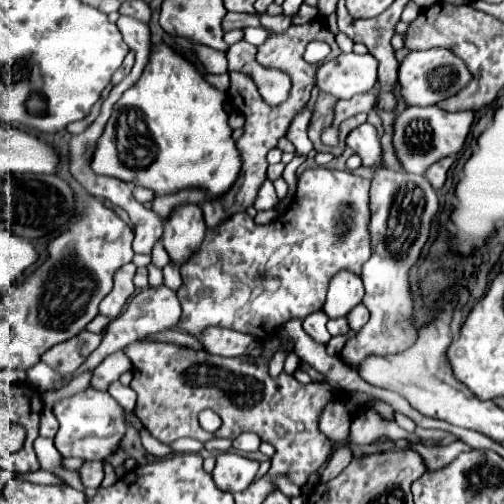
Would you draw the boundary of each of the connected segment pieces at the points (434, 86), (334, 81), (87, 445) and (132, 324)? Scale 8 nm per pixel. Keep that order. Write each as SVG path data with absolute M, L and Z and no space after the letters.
M429 49L429 51L411 51L399 67L399 87L407 105L435 105L443 99L457 95L473 79L465 61L453 55L449 49Z
M343 53L319 67L317 87L335 95L337 99L367 93L377 83L377 65L379 63L371 53Z
M87 387L81 393L75 393L67 399L57 401L53 407L53 415L59 421L59 431L55 435L55 447L63 457L103 461L121 449L121 443L127 431L125 411L107 391Z
M165 285L157 287L157 289L143 289L139 295L135 295L127 309L117 317L113 319L107 329L105 329L105 335L103 335L103 343L89 355L89 359L75 371L75 377L81 375L83 371L91 371L95 369L107 355L115 353L115 351L121 351L123 347L127 347L129 343L137 341L137 339L143 339L143 337L149 337L149 335L155 335L155 333L163 333L163 331L179 331L177 327L177 319L181 317L181 305L179 305L179 299L175 295L175 291L167 289Z

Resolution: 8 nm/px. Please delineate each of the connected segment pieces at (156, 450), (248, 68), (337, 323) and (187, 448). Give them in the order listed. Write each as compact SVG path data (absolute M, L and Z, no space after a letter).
M146 429L140 430L142 445L145 450L158 459L164 459L173 453L169 445L163 444L151 437Z
M239 41L239 43L231 45L227 51L229 71L243 71L243 73L255 75L261 69L255 63L255 53L257 53L257 47L247 43L247 41Z
M345 317L329 319L327 329L329 329L329 333L331 333L331 335L345 335L345 333L349 331L349 327L347 327L347 319L345 319Z
M179 439L171 447L177 453L199 453L203 449L203 443L201 441L195 441L195 439Z

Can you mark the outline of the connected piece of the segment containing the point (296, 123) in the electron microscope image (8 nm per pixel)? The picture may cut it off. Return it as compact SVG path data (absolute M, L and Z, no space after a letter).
M305 105L303 111L299 111L299 113L293 117L293 121L291 121L289 129L287 129L287 135L285 135L285 137L295 145L295 151L297 151L299 155L307 155L307 153L313 149L313 147L311 147L311 141L309 141L309 137L307 137L309 121L311 121L311 111L309 111L309 107Z

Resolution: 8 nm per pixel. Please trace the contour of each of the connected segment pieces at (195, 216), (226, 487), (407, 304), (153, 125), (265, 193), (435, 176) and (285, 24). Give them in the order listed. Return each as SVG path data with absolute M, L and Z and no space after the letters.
M197 205L177 207L167 219L163 231L163 247L169 253L169 259L179 267L187 263L191 255L199 251L205 231L203 213Z
M219 453L213 469L213 481L221 491L245 491L257 475L259 463L237 453Z
M363 123L353 129L347 137L347 147L351 147L361 157L363 167L373 169L369 223L373 255L361 271L361 281L365 287L363 305L369 309L371 317L365 327L345 343L341 351L341 359L353 367L361 363L367 355L401 353L417 341L417 331L411 321L413 297L409 289L409 269L417 263L421 255L439 203L433 187L423 175L411 175L405 171L393 171L383 167L379 135L371 123Z
M155 45L151 51L151 61L147 63L141 79L129 91L125 91L113 107L113 115L97 143L91 163L93 171L151 189L155 197L179 193L183 189L203 189L205 199L225 195L239 177L243 161L231 137L233 129L229 127L229 115L223 109L223 99L225 93L211 87L195 65L167 45Z
M267 179L261 189L259 189L259 195L257 195L257 201L255 201L255 209L257 211L263 211L263 209L273 209L275 205L279 203L279 197L275 193L275 187L273 183Z
M445 157L445 159L433 163L433 165L427 169L425 177L429 179L429 183L431 183L435 189L441 189L441 187L443 187L443 183L445 183L445 179L447 179L447 171L449 171L449 167L453 165L453 161L455 161L455 157Z
M259 14L259 19L261 19L261 25L271 29L271 31L285 31L292 24L290 22L292 18L284 15L268 16L267 14Z

